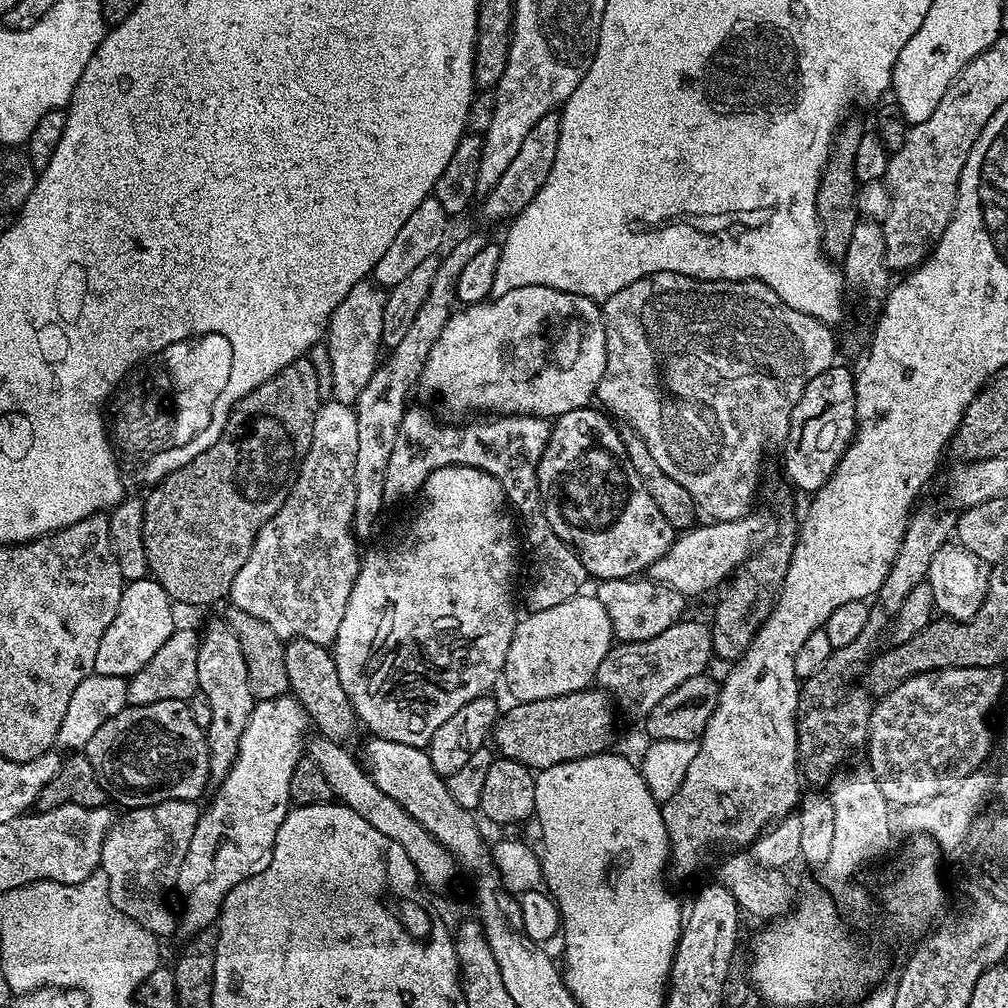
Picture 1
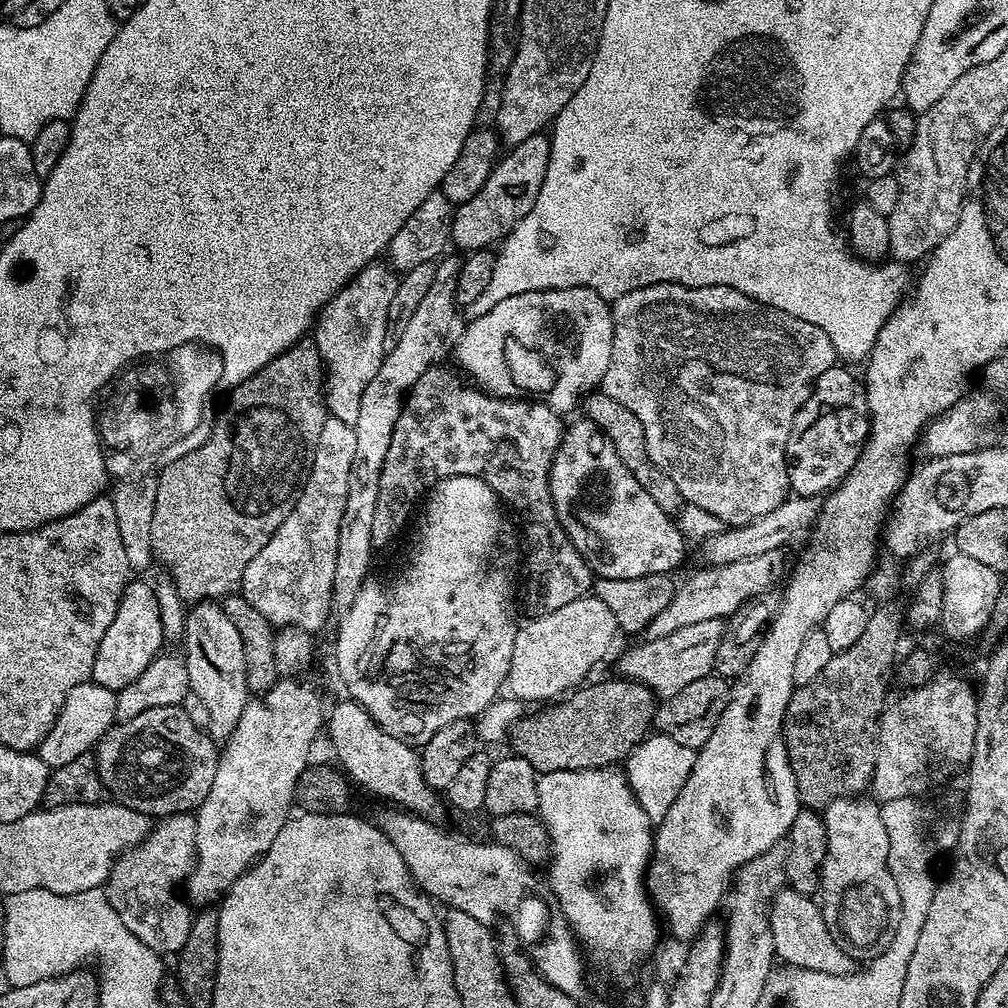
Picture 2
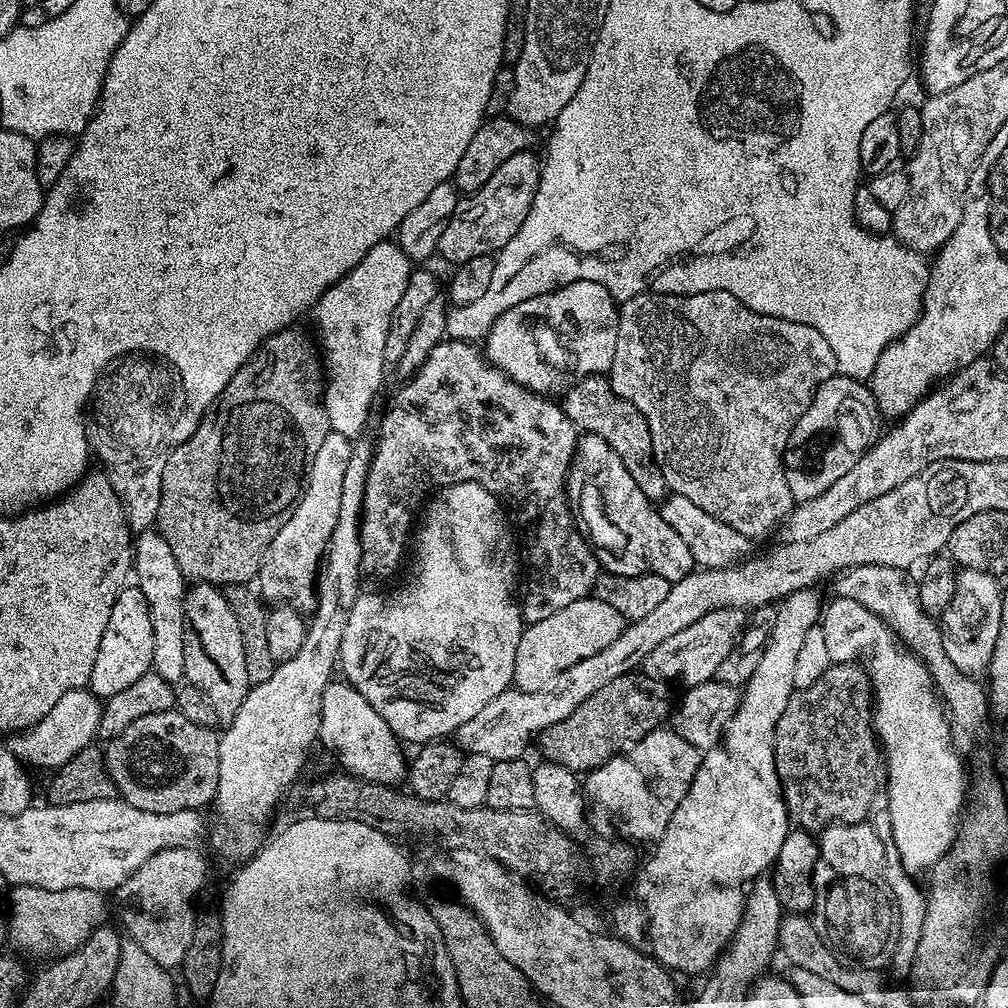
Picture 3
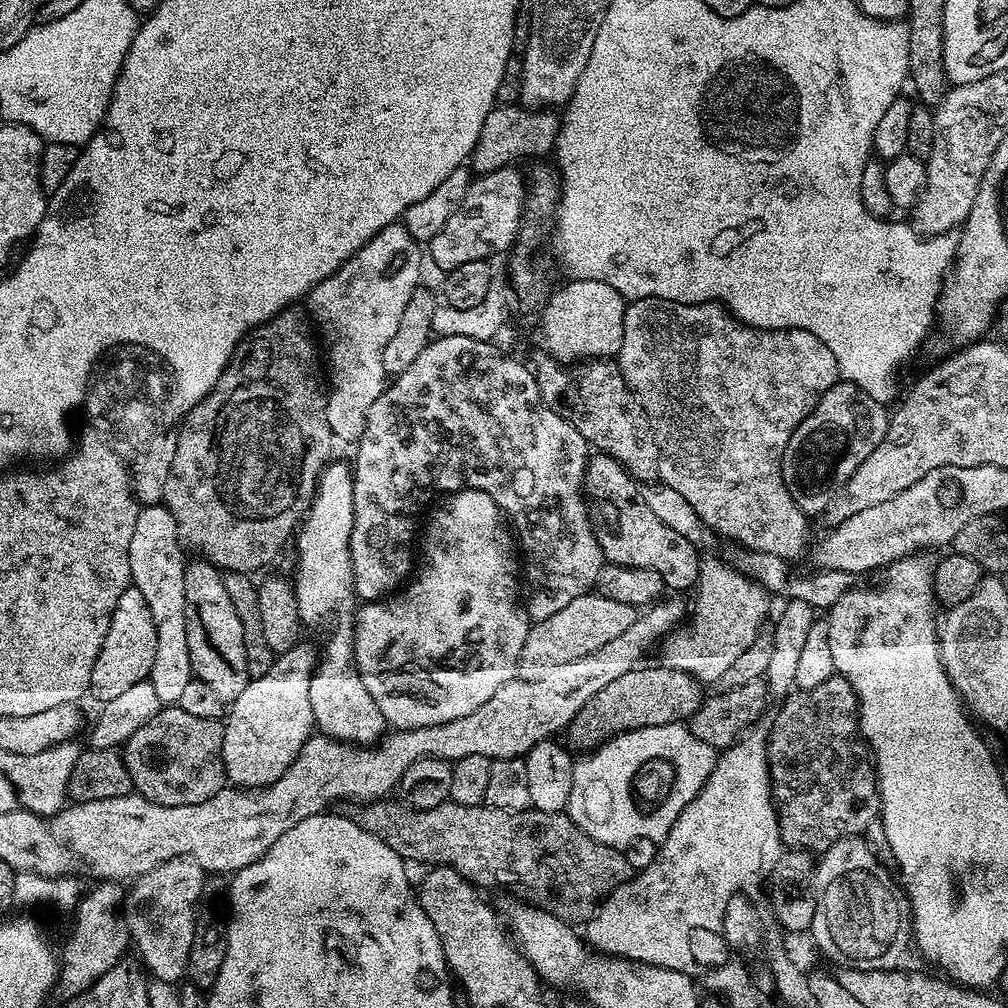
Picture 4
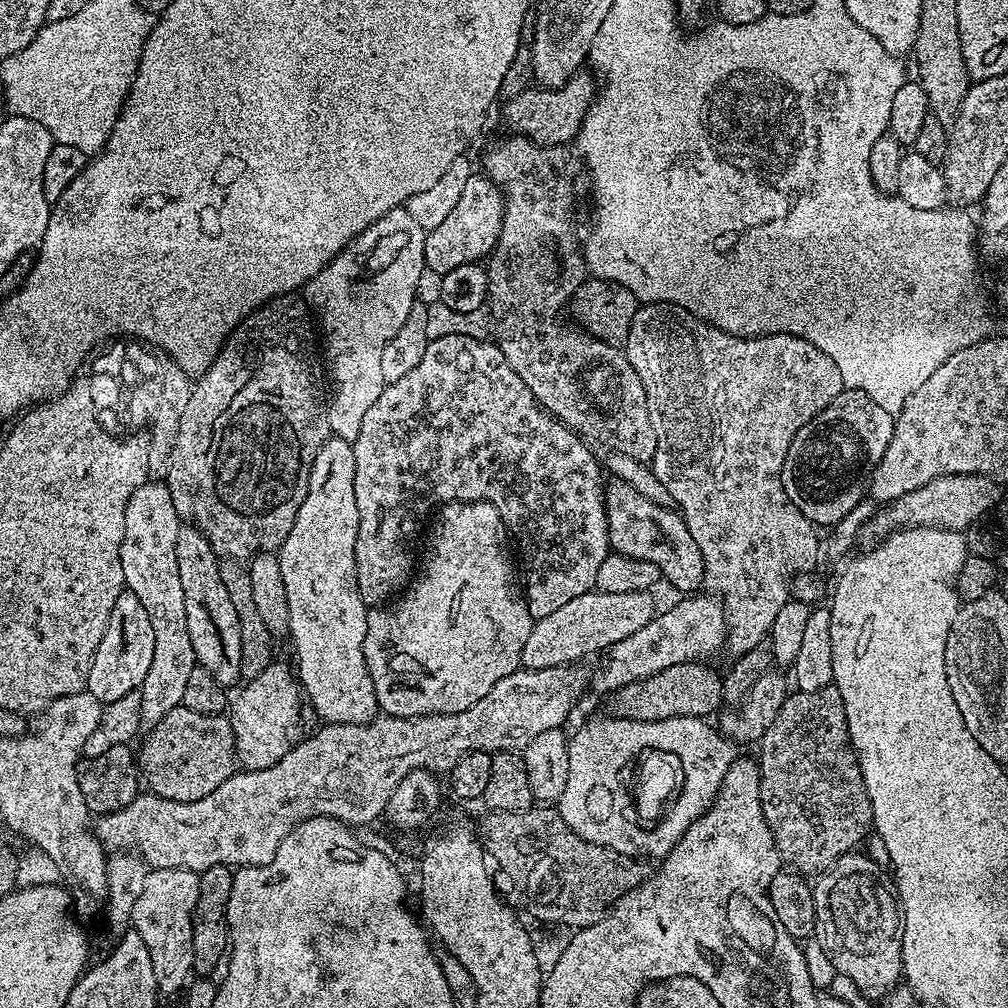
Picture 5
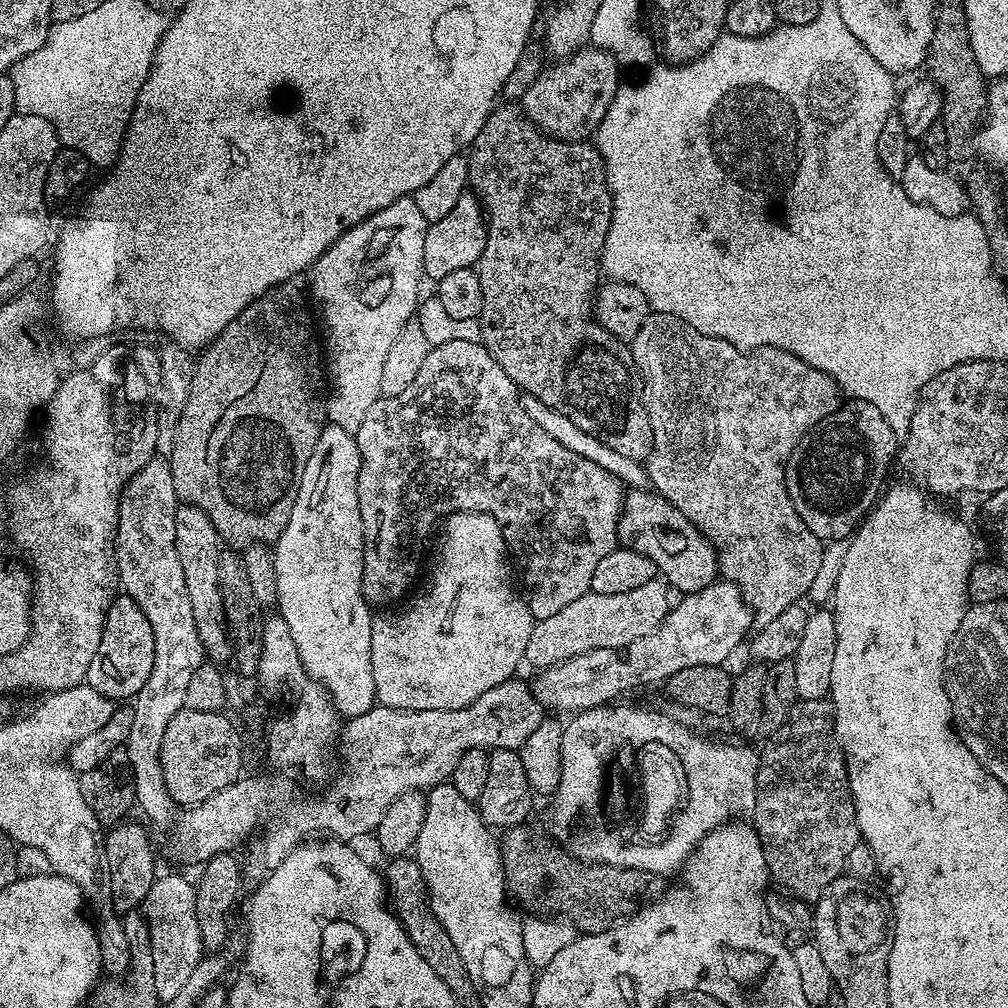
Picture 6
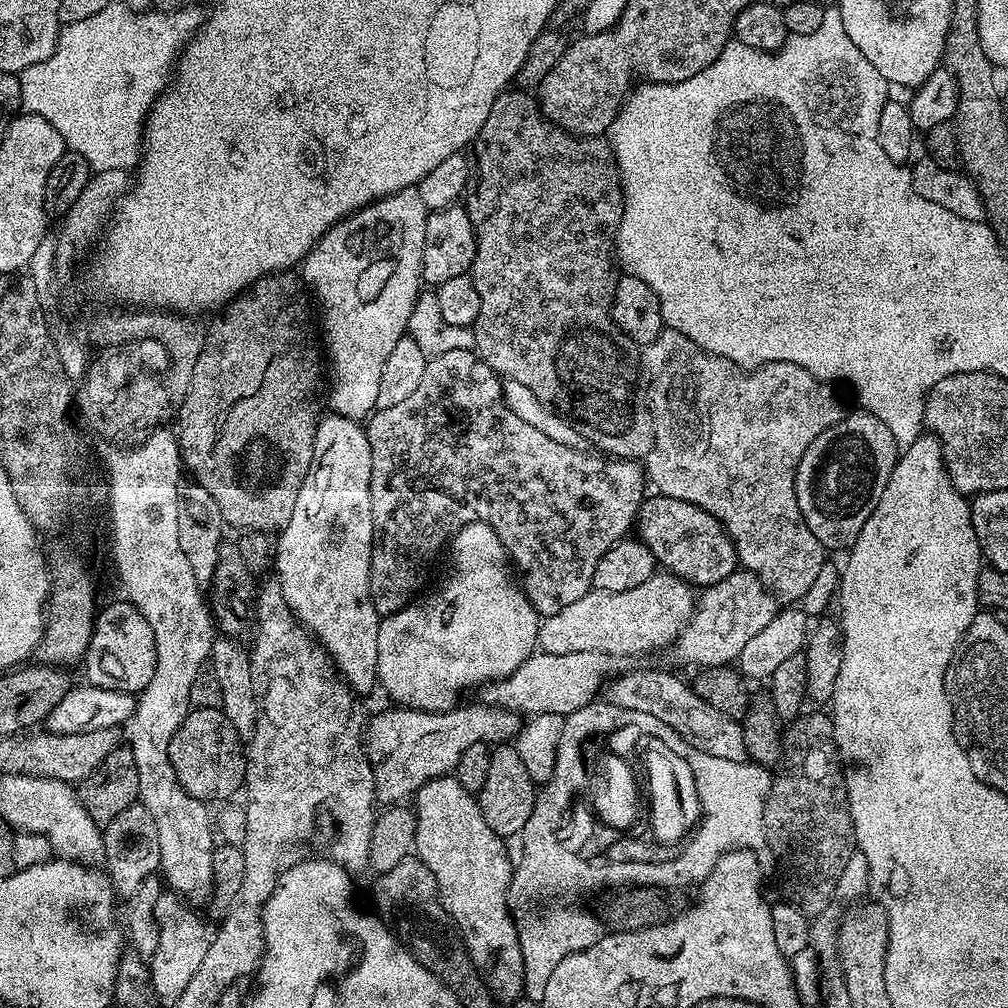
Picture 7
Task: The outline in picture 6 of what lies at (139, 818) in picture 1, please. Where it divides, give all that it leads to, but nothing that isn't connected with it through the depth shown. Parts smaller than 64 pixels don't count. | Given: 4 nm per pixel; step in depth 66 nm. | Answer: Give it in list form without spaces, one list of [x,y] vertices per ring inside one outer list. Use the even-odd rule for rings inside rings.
[[[157,875],[142,905],[148,919],[148,937],[154,954],[154,990],[161,1002],[176,997],[190,979],[194,966],[204,959],[206,949],[196,917],[196,885],[184,876]]]

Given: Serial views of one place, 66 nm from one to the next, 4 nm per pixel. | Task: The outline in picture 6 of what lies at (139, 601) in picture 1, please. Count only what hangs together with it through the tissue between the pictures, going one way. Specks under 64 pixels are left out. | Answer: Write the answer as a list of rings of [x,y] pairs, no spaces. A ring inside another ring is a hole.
[[[117,595],[106,614],[102,642],[98,642],[98,654],[90,662],[86,683],[114,702],[128,702],[146,686],[150,670],[154,670],[154,630],[150,630],[150,621],[134,598]]]

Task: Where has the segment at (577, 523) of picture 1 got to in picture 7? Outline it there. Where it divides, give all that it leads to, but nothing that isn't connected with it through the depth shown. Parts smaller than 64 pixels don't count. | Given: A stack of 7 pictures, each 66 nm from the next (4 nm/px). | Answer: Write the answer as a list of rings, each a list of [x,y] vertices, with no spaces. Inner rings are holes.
[[[652,494],[640,503],[640,513],[634,525],[638,538],[654,554],[663,571],[703,590],[726,579],[737,571],[736,547],[728,532],[706,510],[685,500]]]

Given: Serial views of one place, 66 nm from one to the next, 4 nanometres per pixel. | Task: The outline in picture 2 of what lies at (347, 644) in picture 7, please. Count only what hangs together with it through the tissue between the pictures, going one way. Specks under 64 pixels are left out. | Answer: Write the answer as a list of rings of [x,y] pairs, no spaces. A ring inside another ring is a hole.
[[[344,698],[341,704],[334,705],[332,713],[329,711],[326,716],[326,736],[327,732],[329,738],[332,739],[332,748],[336,751],[337,758],[340,759],[339,767],[343,769],[353,785],[361,784],[366,791],[373,792],[374,795],[381,796],[384,800],[392,800],[388,802],[401,810],[411,812],[414,816],[423,816],[424,819],[433,822],[441,819],[439,816],[443,814],[445,805],[438,792],[429,788],[422,778],[422,766],[417,749],[411,744],[386,734],[386,730],[382,730],[378,726],[378,722],[374,722],[374,718],[361,704],[357,704],[351,698]]]

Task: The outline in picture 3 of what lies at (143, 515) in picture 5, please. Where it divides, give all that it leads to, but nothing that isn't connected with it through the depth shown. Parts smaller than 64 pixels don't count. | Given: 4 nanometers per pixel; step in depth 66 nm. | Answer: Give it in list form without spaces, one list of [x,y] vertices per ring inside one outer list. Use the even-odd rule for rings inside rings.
[[[159,530],[139,533],[134,540],[134,584],[142,590],[150,610],[150,622],[154,626],[154,658],[151,671],[157,672],[163,680],[180,682],[184,680],[186,666],[186,642],[184,641],[184,594],[186,581],[174,554],[162,538]]]

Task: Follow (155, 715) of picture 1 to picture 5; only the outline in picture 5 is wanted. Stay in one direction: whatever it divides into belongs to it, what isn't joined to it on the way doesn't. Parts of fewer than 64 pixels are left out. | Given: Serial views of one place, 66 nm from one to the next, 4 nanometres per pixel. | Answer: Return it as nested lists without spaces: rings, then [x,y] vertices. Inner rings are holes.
[[[183,706],[170,710],[157,724],[147,729],[148,741],[144,749],[138,752],[138,772],[146,785],[147,791],[153,792],[174,802],[198,802],[198,798],[206,798],[206,794],[214,794],[222,782],[232,777],[237,767],[236,739],[232,729],[232,721],[227,715],[211,716],[198,714]]]

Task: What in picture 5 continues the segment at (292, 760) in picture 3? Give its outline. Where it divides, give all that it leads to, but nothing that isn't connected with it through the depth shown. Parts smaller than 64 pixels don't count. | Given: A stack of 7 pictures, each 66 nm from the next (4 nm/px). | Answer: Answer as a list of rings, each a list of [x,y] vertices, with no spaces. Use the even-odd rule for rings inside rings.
[[[280,662],[273,663],[271,668],[258,674],[258,678],[247,681],[240,697],[237,700],[235,697],[231,705],[230,719],[236,739],[236,759],[241,769],[253,772],[274,766],[293,746],[291,732],[300,720],[302,689],[297,677],[289,672]]]

